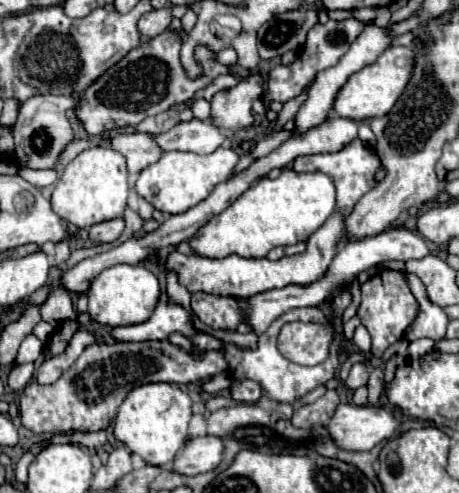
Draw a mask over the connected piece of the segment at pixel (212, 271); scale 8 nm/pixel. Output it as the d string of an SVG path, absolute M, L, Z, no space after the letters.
M334 212L320 230L316 230L308 244L306 250L302 254L294 254L282 260L248 260L242 256L226 256L222 260L210 260L210 258L202 258L198 254L194 256L184 256L180 252L172 252L166 258L166 268L172 268L178 272L180 284L186 286L190 292L208 292L208 294L216 294L216 296L236 296L236 298L250 298L256 296L260 292L268 292L274 288L284 288L290 284L296 286L310 286L312 282L324 278L328 274L328 268L334 260L334 256L338 254L338 246L340 242L348 238L346 232L346 216L340 212Z

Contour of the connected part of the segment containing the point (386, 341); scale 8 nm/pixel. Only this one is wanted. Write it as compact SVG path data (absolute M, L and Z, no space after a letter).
M384 270L384 278L380 274L376 274L362 284L362 302L358 308L358 318L362 320L362 324L368 328L370 336L372 336L372 356L382 358L386 348L404 336L406 328L412 324L412 320L416 316L416 310L418 310L418 306L408 288L404 272Z

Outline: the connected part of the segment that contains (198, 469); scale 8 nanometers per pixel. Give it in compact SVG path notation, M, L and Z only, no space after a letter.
M200 436L186 442L180 456L172 462L172 470L178 474L194 476L214 470L222 462L224 442L218 436Z

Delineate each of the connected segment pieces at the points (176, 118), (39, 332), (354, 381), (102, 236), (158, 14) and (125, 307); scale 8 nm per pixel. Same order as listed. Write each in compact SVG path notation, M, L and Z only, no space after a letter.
M166 110L164 114L156 114L156 118L146 118L144 122L140 122L140 126L136 126L138 132L146 132L146 134L164 134L168 132L170 128L174 128L176 124L180 122L188 122L192 120L192 110L182 110L182 112L176 112L176 110Z
M42 320L42 322L38 322L38 324L34 326L34 332L32 332L32 334L34 334L34 336L38 336L42 342L48 342L48 340L52 338L52 334L54 334L54 332L56 332L56 328L54 328L52 324L48 324L48 322L44 322L44 320Z
M356 362L352 366L352 370L350 370L350 376L346 380L346 386L352 388L352 390L356 390L360 386L366 386L366 382L368 382L368 368L366 368L366 364Z
M114 218L114 220L106 220L100 224L94 224L90 228L90 238L98 244L102 242L114 242L120 234L124 232L124 220L122 218Z
M160 8L160 10L148 12L148 14L144 14L144 16L140 18L138 30L140 30L140 34L154 38L154 36L162 34L164 30L168 30L170 22L172 22L172 12L170 12L170 8Z
M116 264L100 272L100 276L92 280L92 286L88 288L86 294L88 294L88 314L92 316L92 320L114 328L114 326L146 322L158 302L160 284L158 278L142 264L134 264L134 266Z

